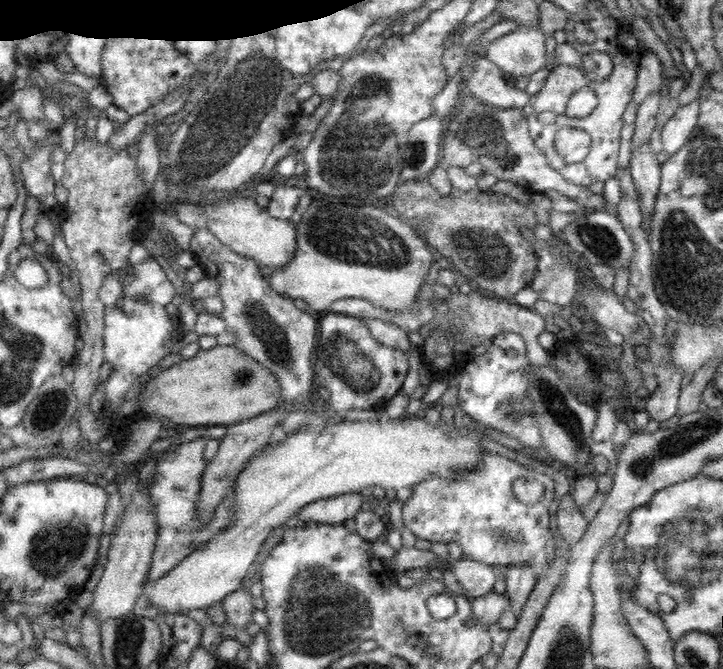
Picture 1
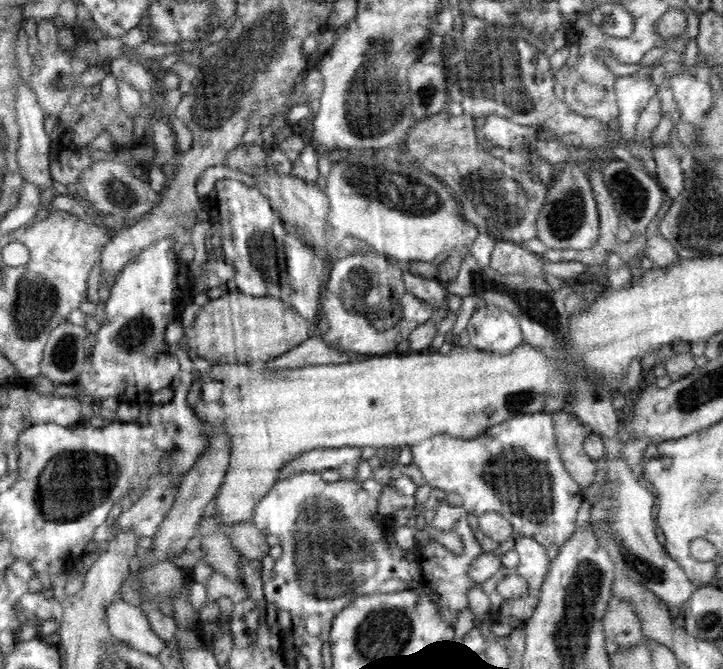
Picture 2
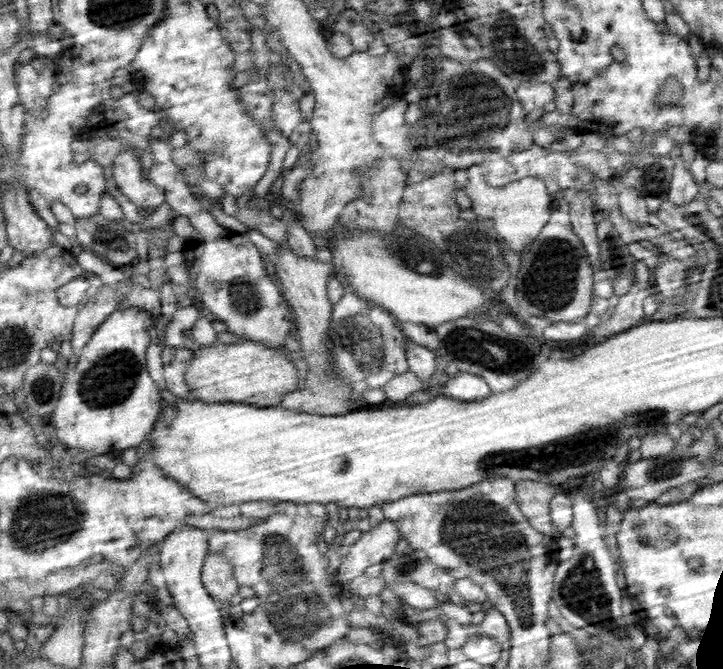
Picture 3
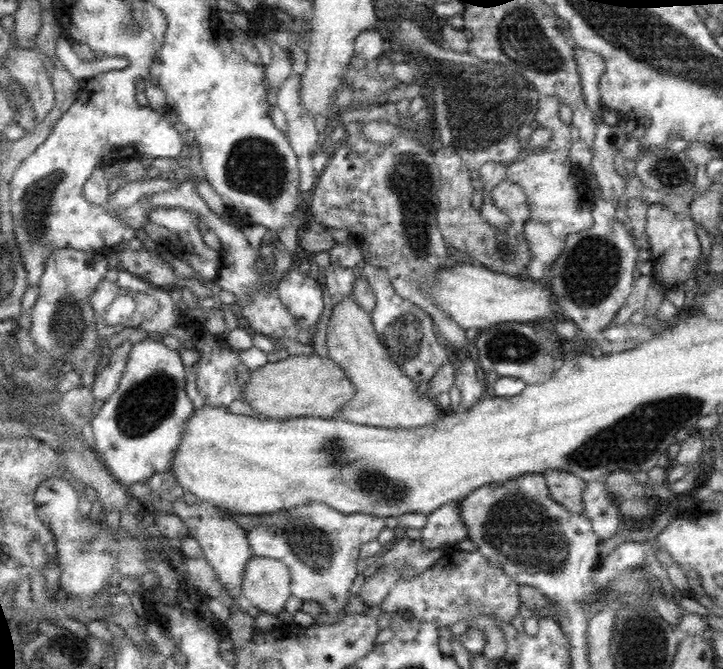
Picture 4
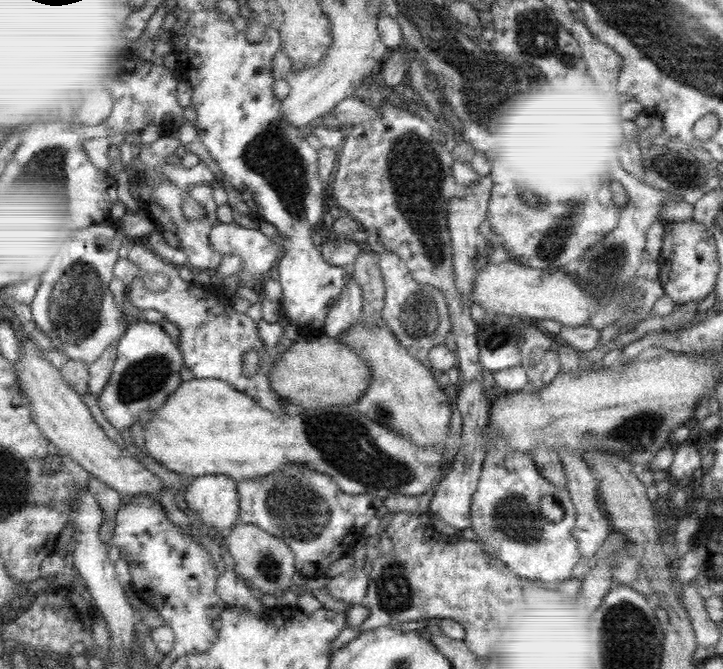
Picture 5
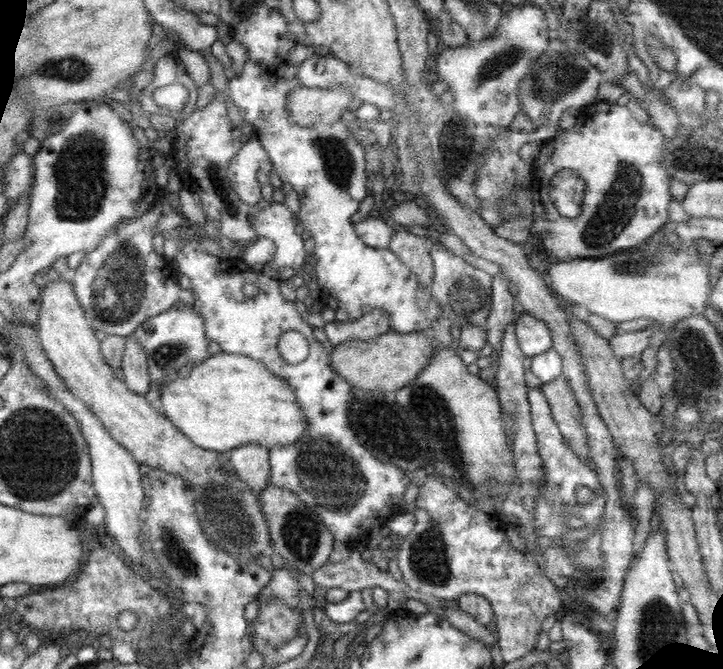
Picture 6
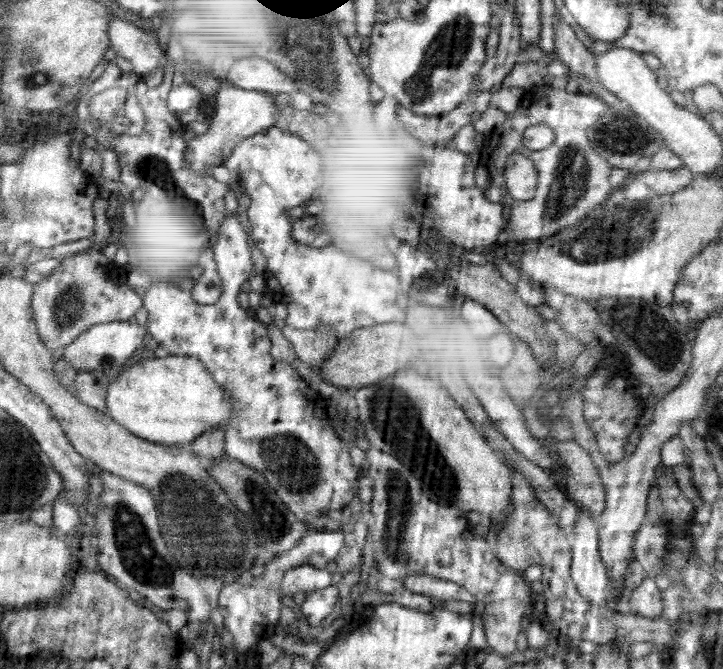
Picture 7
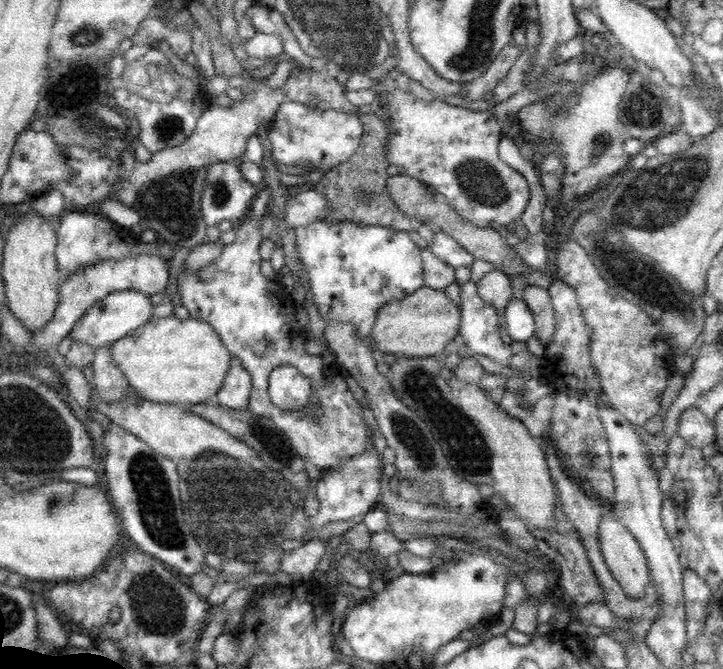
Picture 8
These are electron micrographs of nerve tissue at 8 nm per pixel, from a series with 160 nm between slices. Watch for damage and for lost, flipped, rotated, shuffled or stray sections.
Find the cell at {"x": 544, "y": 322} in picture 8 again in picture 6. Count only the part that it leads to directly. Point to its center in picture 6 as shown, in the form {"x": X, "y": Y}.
{"x": 565, "y": 413}

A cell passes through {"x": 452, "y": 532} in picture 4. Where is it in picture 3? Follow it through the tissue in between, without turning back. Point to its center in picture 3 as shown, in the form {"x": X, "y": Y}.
{"x": 372, "y": 547}

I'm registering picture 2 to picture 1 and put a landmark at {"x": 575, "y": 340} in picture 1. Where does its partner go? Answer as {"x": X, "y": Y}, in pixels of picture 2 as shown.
{"x": 592, "y": 287}

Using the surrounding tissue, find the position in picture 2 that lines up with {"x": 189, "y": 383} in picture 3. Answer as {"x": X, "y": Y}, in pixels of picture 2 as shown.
{"x": 210, "y": 337}

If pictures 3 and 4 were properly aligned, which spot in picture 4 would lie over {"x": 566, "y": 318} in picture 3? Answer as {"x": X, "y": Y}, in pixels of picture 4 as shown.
{"x": 601, "y": 315}

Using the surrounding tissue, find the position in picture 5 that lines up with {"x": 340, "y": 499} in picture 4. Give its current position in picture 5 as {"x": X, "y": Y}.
{"x": 337, "y": 483}

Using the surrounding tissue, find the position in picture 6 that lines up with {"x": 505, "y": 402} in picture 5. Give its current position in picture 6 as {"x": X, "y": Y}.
{"x": 544, "y": 390}

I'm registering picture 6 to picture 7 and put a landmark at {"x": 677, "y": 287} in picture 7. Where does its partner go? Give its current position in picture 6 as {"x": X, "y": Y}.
{"x": 722, "y": 311}

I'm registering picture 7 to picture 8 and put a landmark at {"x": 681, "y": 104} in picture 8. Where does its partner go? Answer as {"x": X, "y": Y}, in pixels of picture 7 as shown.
{"x": 655, "y": 134}

